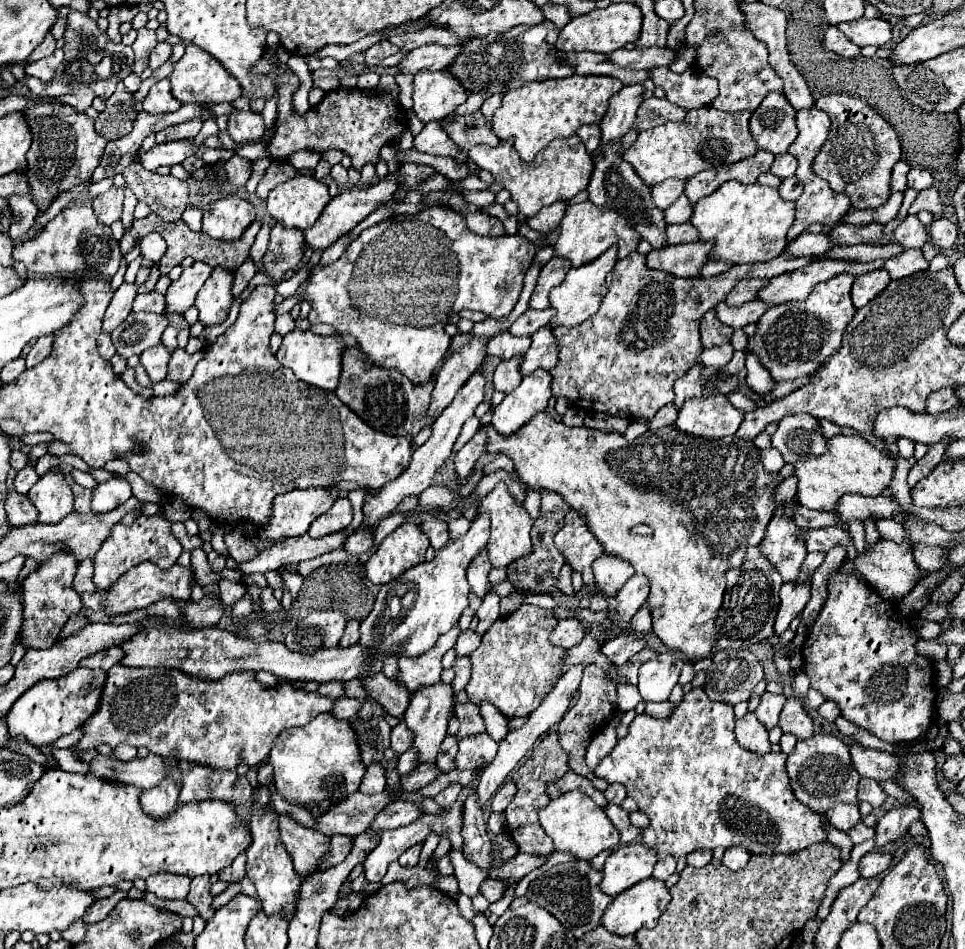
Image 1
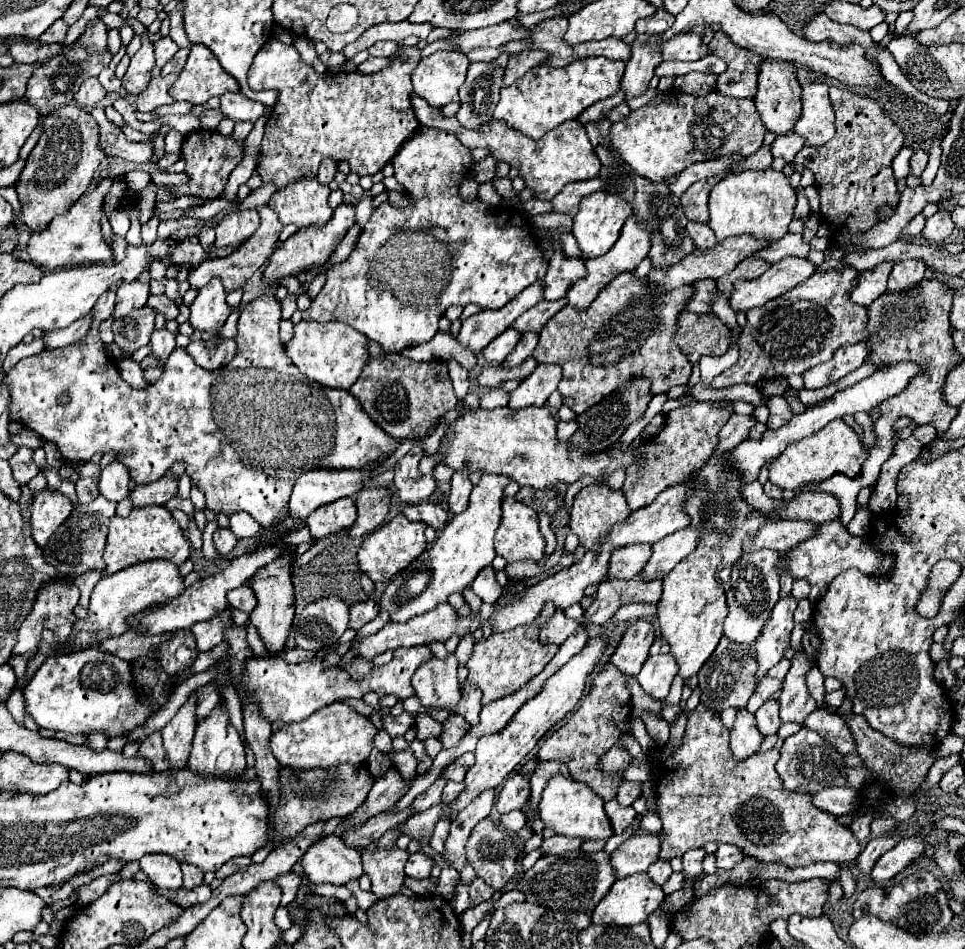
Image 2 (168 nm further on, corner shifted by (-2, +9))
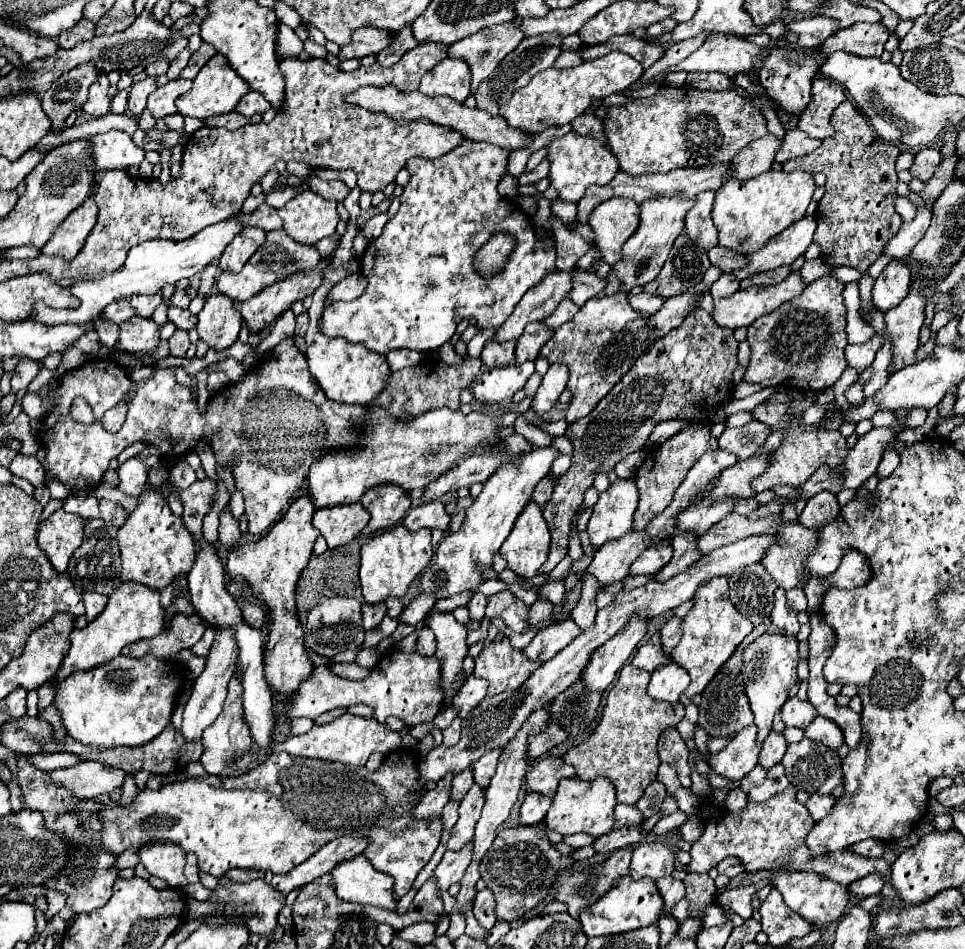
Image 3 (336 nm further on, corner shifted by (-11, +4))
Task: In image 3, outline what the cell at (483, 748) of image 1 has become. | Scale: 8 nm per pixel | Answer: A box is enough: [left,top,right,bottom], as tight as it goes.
[442,718,462,746]

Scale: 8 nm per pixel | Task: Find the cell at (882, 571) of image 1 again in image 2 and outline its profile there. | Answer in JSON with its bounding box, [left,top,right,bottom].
[777,519,893,605]

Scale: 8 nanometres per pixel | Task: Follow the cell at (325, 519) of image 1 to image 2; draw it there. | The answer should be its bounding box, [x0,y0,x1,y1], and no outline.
[307,497,357,539]

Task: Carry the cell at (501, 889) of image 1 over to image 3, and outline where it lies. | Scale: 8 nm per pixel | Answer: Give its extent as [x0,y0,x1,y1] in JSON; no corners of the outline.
[474,888,496,930]

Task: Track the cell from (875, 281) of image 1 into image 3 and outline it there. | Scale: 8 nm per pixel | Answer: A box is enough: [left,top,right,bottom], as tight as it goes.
[872,260,910,312]

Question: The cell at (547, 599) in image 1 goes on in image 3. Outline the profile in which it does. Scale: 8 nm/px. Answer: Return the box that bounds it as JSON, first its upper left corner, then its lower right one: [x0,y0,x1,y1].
[572,576,600,630]

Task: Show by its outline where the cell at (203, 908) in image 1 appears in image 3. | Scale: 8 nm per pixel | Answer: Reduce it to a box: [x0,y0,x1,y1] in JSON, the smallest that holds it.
[184,854,198,884]

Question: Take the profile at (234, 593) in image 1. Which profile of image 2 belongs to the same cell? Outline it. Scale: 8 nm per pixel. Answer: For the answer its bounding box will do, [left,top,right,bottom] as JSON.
[227,585,257,615]

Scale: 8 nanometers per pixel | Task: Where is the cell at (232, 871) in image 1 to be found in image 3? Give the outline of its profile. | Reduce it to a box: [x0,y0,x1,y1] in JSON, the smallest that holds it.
[226,868,262,882]

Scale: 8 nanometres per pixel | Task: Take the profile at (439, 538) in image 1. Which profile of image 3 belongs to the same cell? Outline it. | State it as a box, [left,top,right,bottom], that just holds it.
[402,502,450,530]

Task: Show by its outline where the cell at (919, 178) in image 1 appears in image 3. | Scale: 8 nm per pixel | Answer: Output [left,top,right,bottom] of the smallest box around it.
[910,148,940,180]

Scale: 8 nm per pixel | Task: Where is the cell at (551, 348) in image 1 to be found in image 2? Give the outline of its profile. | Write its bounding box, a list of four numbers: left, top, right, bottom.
[477,357,537,389]

